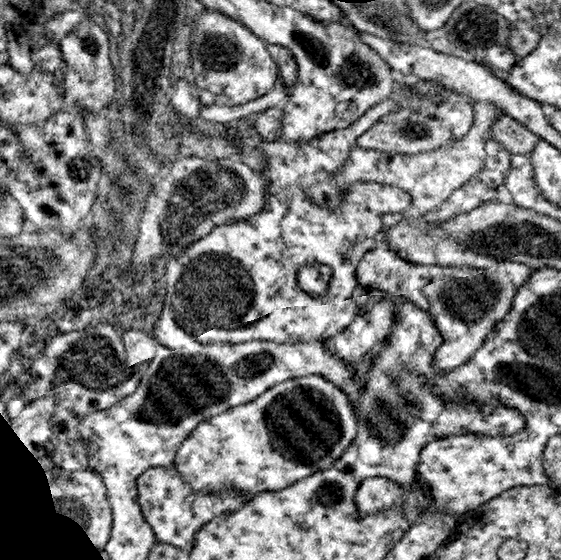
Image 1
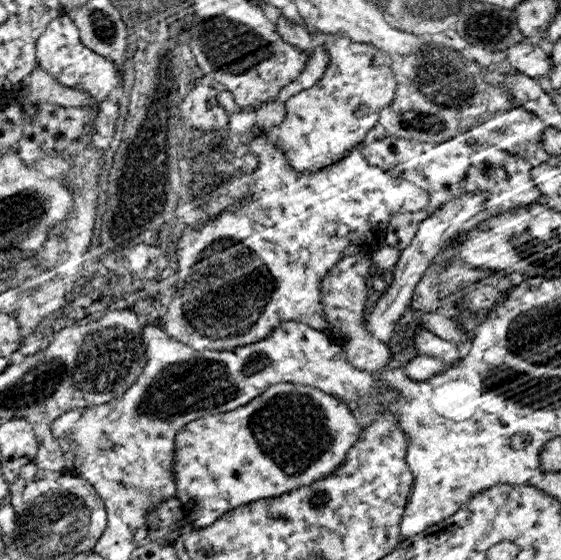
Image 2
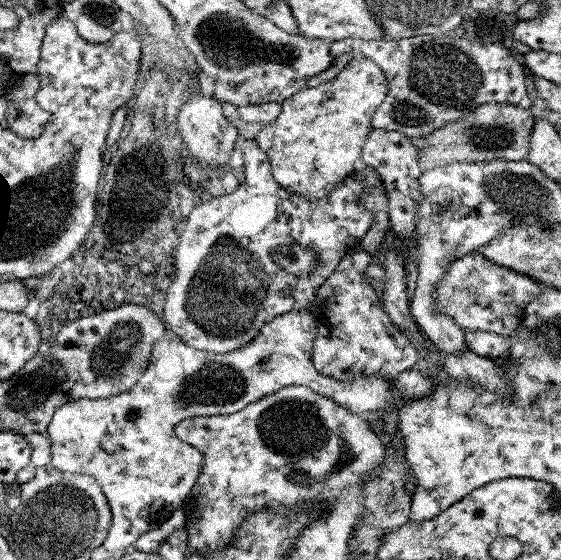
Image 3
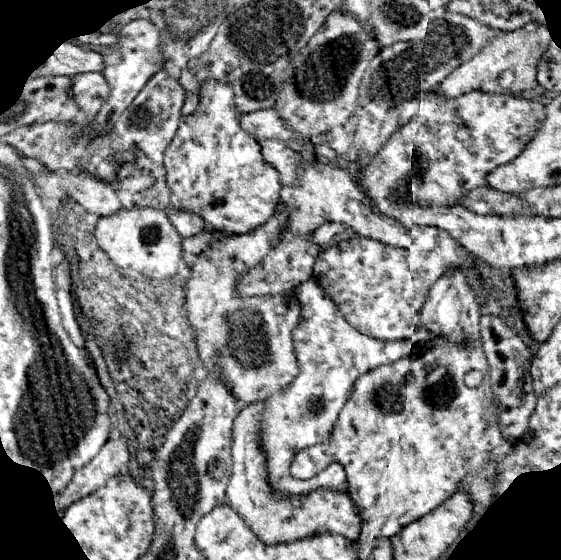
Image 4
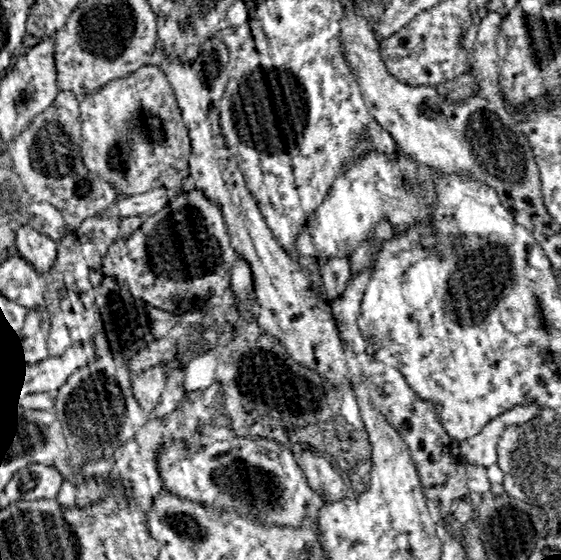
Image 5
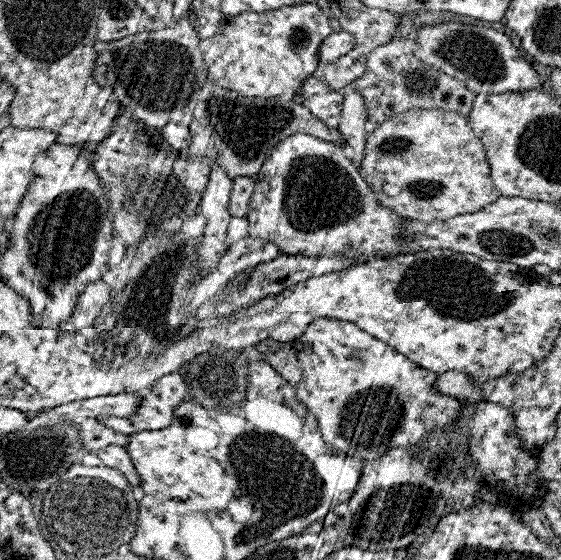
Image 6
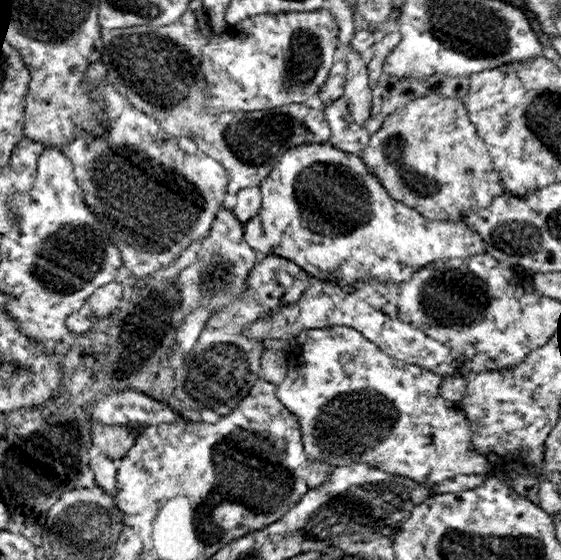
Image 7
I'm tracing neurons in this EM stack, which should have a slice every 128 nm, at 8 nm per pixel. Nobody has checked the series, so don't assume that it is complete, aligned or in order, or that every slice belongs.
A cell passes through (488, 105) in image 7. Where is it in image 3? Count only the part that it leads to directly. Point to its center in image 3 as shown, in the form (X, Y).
(560, 162)

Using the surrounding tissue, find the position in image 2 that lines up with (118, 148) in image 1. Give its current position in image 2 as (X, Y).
(131, 144)

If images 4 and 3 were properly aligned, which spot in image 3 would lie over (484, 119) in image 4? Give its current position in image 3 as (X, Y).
(530, 299)

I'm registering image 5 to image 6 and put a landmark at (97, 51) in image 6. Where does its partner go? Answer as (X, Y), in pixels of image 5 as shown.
(73, 489)

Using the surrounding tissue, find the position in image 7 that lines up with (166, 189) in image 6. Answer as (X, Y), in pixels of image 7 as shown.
(172, 199)

